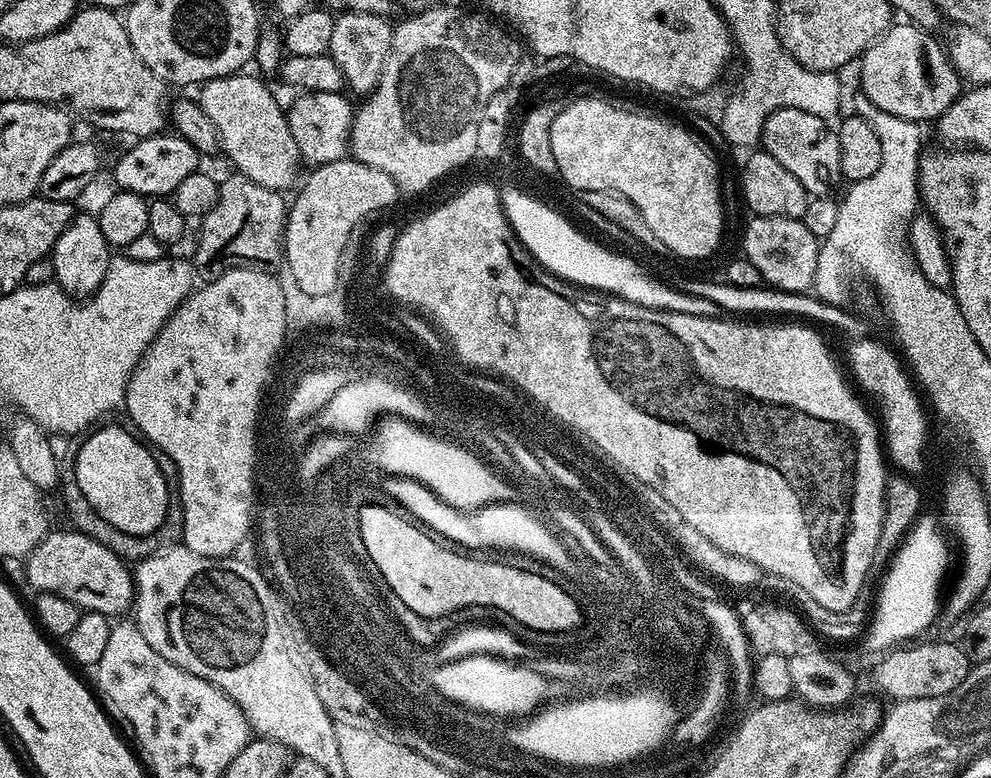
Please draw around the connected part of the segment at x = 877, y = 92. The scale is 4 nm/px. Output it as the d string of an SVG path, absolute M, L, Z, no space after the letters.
M896 22L859 57L859 91L878 110L907 120L935 122L962 95L961 78L948 61L945 45L932 36L911 22Z

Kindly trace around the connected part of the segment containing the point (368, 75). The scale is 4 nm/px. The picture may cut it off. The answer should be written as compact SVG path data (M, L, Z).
M341 11L334 22L334 34L330 38L328 55L334 58L338 70L342 70L349 93L357 92L360 98L374 91L384 72L384 63L392 45L393 21L386 16L370 13Z

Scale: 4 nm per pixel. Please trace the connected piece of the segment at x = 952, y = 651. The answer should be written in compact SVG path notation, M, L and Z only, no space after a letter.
M932 640L929 644L913 643L911 646L900 646L887 654L881 655L875 661L876 669L872 672L872 684L884 696L889 696L889 701L913 700L914 698L938 698L938 694L950 694L950 690L955 690L957 686L962 686L966 682L968 671L973 668L973 664L966 658L964 649L959 643L948 640Z

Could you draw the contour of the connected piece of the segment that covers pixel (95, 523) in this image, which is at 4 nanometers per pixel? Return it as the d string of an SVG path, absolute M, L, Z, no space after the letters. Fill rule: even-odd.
M75 459L60 460L58 492L64 495L64 508L68 511L69 518L72 519L71 527L75 531L94 538L94 542L102 542L102 546L106 546L106 550L110 550L125 562L139 562L154 554L162 554L162 550L170 550L184 539L184 511L182 510L182 490L179 483L172 482L168 485L168 509L166 518L160 523L158 530L141 536L126 534L126 530L118 530L114 526L110 526L110 522L106 522L106 518L102 518L102 514L98 514L98 510L94 510L94 506L90 506L90 502L86 502L86 494L82 494L76 481Z

